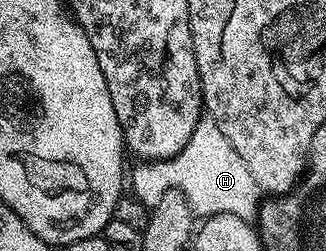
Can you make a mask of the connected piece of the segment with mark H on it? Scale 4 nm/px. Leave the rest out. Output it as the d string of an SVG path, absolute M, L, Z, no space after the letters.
M207 116L201 117L194 128L190 140L184 148L172 158L163 162L145 161L140 166L131 167L130 190L137 199L148 208L159 200L160 195L173 188L194 198L194 214L197 219L203 220L215 214L233 214L242 220L255 223L256 213L260 210L262 192L258 184L254 184L254 176L242 164L242 156L230 148L230 140L222 136L218 124Z

